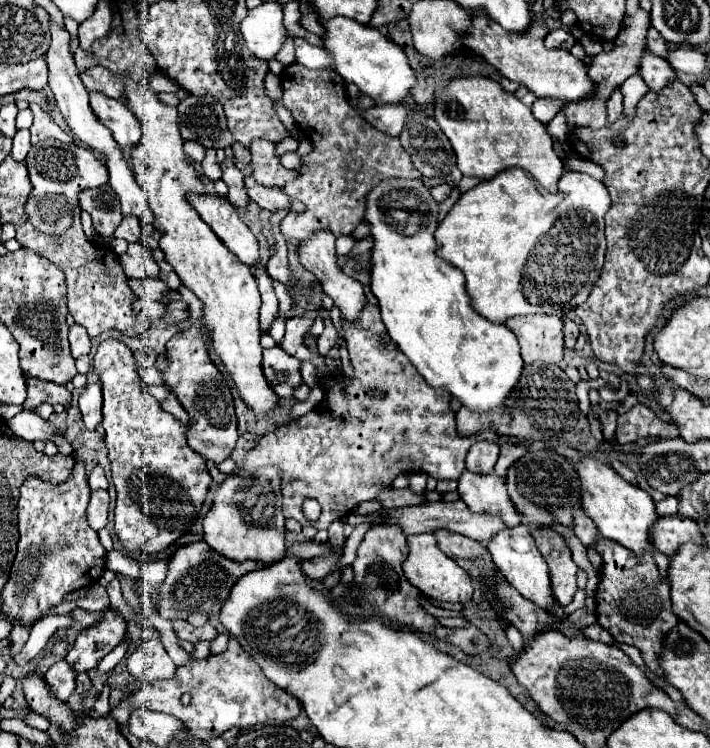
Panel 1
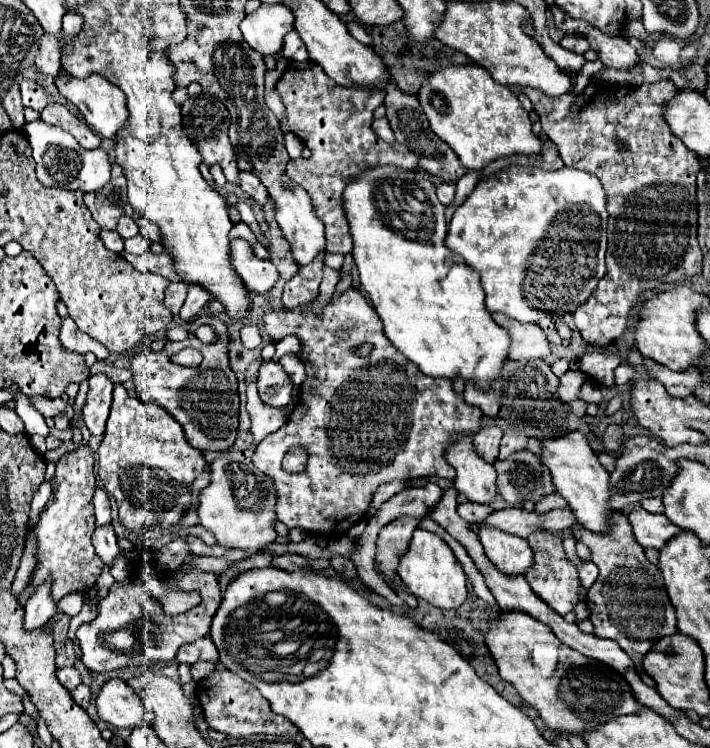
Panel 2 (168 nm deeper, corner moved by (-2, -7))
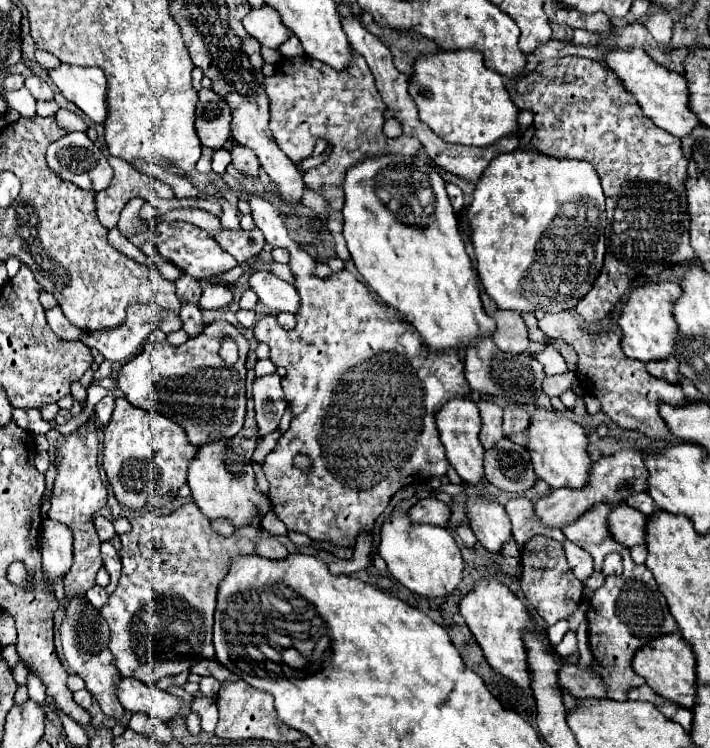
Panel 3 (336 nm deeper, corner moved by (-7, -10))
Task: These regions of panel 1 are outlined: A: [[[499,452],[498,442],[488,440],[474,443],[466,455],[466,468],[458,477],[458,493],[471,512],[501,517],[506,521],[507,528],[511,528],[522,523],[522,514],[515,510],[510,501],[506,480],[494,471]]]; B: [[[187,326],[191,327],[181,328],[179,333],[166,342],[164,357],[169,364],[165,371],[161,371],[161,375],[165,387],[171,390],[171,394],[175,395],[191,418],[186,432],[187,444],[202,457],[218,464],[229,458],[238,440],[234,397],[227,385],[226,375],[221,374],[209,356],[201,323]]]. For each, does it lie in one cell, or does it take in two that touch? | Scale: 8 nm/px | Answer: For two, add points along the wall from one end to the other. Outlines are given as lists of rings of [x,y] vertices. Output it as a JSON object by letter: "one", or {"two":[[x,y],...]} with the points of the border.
{"A":{"two":[[466,468],[479,472],[493,470]]},"B":"one"}

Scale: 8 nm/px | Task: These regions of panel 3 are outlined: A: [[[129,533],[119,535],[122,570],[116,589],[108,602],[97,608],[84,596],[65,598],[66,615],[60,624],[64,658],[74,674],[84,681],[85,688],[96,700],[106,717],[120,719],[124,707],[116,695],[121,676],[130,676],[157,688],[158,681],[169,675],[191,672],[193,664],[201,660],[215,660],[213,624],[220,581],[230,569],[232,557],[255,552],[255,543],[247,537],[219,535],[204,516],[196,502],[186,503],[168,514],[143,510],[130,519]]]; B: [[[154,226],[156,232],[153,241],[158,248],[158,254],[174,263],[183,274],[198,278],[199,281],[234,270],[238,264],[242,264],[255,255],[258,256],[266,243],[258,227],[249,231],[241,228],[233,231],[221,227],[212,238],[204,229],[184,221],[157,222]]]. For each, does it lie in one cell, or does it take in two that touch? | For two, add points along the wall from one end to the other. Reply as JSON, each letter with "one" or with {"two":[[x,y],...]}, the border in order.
{"A":{"two":[[99,608],[98,610],[109,627],[108,649],[112,654],[112,662],[121,675]]},"B":{"two":[[214,237],[226,251],[239,263]]}}

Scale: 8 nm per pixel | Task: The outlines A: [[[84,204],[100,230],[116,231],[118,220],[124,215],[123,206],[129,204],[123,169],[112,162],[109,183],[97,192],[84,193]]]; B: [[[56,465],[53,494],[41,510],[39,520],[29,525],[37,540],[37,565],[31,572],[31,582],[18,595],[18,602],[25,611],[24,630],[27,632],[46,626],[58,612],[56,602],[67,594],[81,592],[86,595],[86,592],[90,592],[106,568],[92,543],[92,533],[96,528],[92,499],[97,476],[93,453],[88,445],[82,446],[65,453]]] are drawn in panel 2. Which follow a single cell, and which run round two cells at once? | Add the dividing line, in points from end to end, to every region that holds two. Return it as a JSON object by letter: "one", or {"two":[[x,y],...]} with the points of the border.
{"A":"one","B":{"two":[[56,601],[50,596],[50,584],[43,582],[31,593],[24,606]]}}

